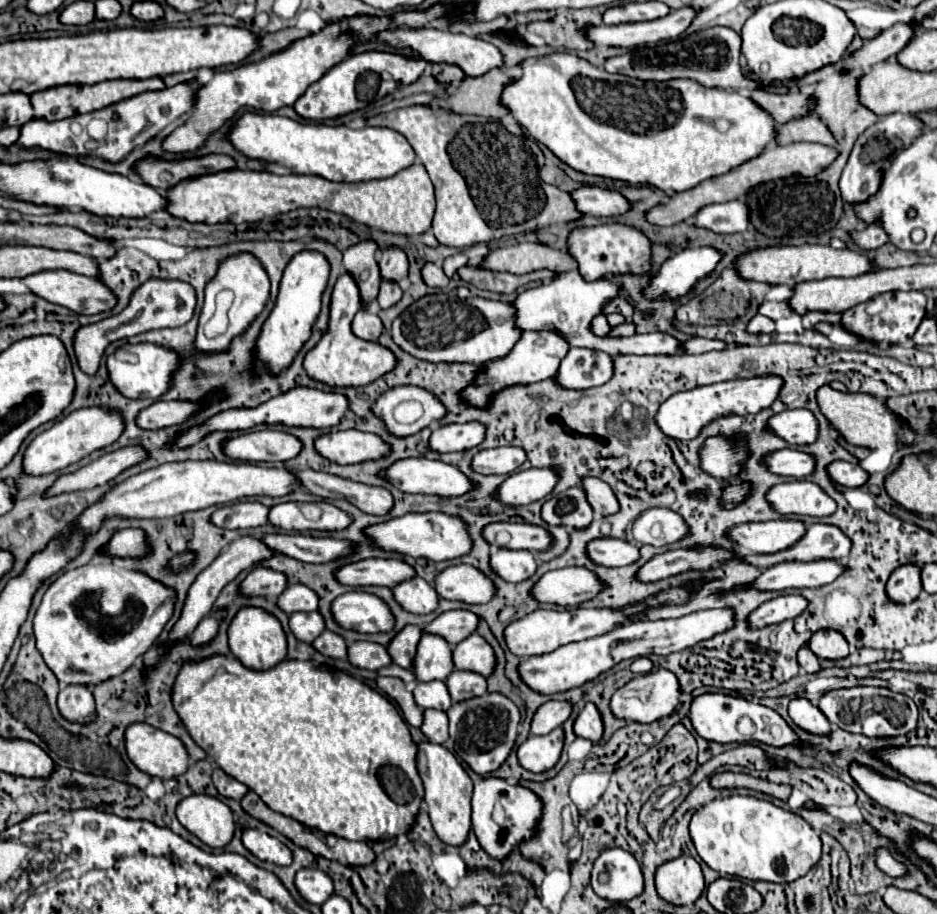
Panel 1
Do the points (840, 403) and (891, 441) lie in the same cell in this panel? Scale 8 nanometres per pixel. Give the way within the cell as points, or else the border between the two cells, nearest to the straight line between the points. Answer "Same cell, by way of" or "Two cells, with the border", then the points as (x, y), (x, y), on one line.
Same cell, by way of (863, 425)

